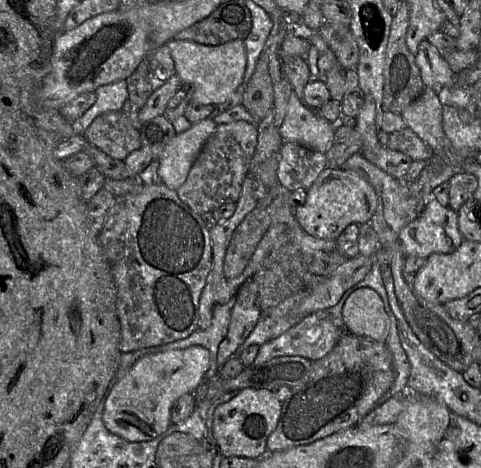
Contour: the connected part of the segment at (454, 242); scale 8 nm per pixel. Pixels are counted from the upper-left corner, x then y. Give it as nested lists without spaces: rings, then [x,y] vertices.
[[[428,198],[422,213],[400,232],[405,255],[424,259],[433,253],[449,254],[463,242],[457,212]]]

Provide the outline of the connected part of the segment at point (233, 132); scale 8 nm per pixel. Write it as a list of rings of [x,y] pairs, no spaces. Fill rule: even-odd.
[[[247,121],[217,125],[193,163],[186,181],[176,189],[177,195],[193,211],[212,212],[223,204],[236,203],[249,173],[257,144],[257,126]]]

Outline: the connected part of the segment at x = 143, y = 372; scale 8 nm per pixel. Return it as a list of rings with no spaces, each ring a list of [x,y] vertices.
[[[199,345],[147,354],[138,359],[109,392],[103,411],[105,427],[129,441],[151,441],[171,425],[171,407],[183,394],[194,393],[209,369],[210,353]]]

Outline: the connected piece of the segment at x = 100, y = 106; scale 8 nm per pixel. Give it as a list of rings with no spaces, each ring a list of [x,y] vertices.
[[[125,80],[100,86],[95,92],[96,100],[94,104],[79,119],[72,123],[76,134],[84,134],[92,121],[99,115],[122,111],[123,105],[128,99]]]

